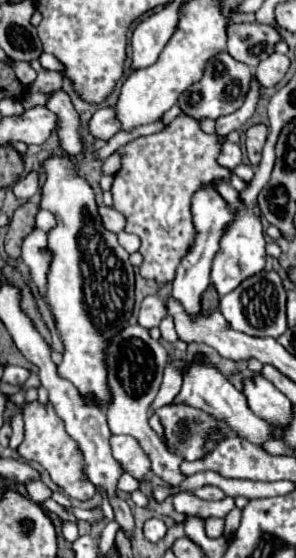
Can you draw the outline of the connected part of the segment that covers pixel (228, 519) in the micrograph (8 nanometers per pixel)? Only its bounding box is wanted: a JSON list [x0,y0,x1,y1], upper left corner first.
[225,508,241,540]

